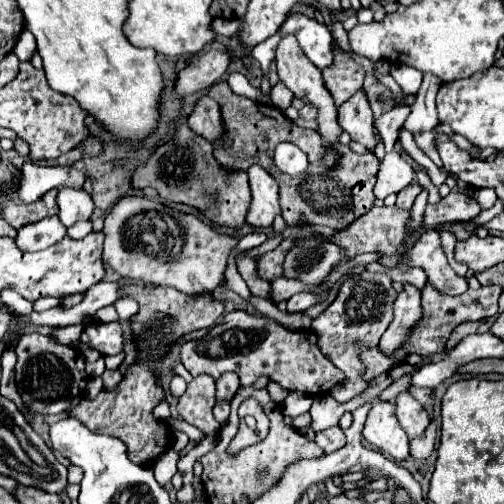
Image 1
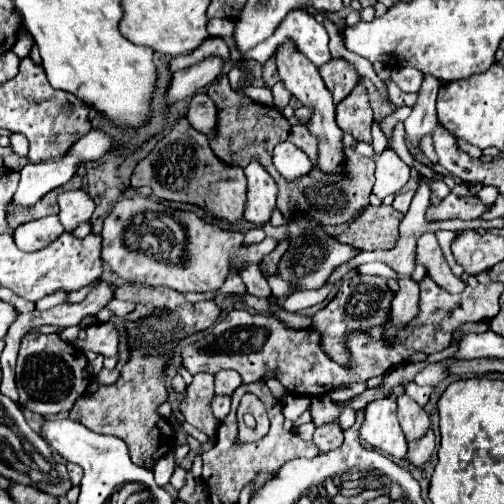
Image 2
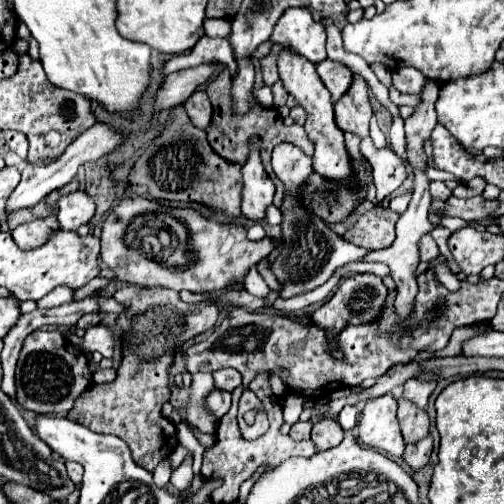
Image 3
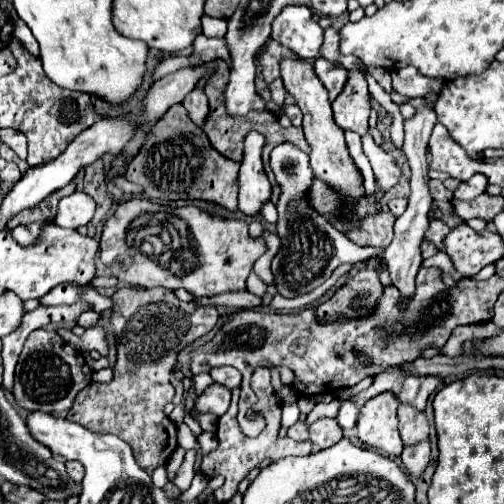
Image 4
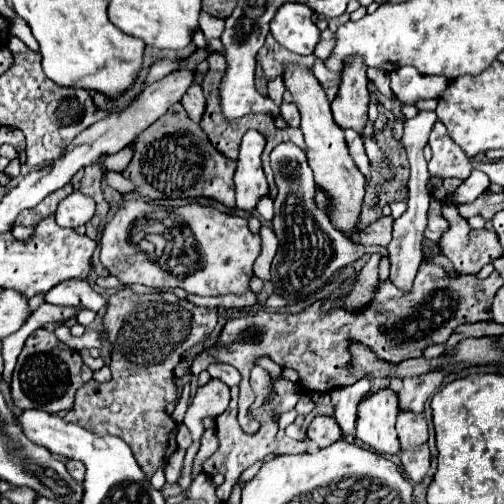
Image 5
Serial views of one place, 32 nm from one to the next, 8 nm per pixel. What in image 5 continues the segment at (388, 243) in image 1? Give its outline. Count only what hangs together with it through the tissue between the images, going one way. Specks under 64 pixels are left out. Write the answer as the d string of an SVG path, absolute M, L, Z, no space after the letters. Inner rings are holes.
M382 216L376 222L372 222L366 230L358 232L354 238L364 246L370 246L370 244L386 246L392 238L392 222L394 222L392 216Z

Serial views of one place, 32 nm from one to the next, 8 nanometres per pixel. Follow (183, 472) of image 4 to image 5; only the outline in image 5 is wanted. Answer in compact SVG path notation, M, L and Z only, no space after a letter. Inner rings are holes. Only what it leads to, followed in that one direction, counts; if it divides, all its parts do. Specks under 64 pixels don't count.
M210 378L210 382L206 382L204 386L198 388L192 404L188 406L186 416L184 416L184 424L186 424L188 430L190 430L192 444L190 444L190 448L186 450L184 472L182 472L182 478L178 480L178 484L182 486L182 490L186 490L186 488L190 486L190 466L192 466L194 454L198 452L200 438L202 438L202 434L204 434L204 424L202 424L202 420L204 420L206 416L218 416L218 412L222 412L222 410L228 408L228 402L230 402L230 388L226 388L226 386L222 384L222 380Z

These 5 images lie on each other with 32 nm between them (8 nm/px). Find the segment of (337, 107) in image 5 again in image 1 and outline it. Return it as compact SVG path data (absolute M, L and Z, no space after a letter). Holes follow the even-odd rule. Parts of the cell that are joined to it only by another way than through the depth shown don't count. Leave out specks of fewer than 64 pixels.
M360 88L352 98L348 98L338 108L338 124L344 132L348 132L352 136L354 142L368 146L370 150L374 148L374 144L376 144L374 132L372 132L374 116L372 116L372 108L368 104L364 88Z

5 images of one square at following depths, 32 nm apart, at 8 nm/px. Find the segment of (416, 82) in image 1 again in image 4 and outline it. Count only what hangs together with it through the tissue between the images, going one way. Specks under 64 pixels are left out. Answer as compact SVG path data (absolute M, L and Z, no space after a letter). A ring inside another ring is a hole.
M404 66L400 70L392 72L392 90L402 94L404 98L424 98L430 92L442 92L444 88L444 80L442 78L428 78L422 76L416 68L412 66Z

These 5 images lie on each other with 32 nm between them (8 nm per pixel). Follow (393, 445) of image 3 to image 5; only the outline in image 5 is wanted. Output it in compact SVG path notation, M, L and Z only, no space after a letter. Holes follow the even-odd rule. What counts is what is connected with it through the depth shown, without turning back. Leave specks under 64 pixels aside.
M392 388L368 394L358 404L356 438L378 454L398 454L400 444L394 430L398 414L398 396Z

